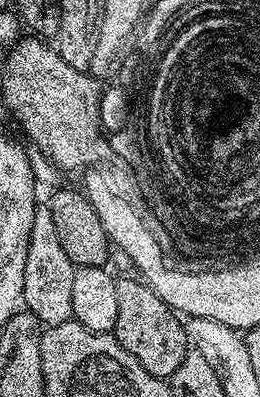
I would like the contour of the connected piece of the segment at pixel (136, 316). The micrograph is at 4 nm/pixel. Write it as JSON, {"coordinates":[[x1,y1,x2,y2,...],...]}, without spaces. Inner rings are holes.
{"coordinates":[[121,276,116,282,118,319,115,339,122,348,130,351,130,355,134,355,134,359,138,359,138,363,142,363,142,367,146,367,146,371,150,371,150,375,171,379,174,371,178,371,178,363,182,363,190,351,184,321,143,280,133,277]]}

